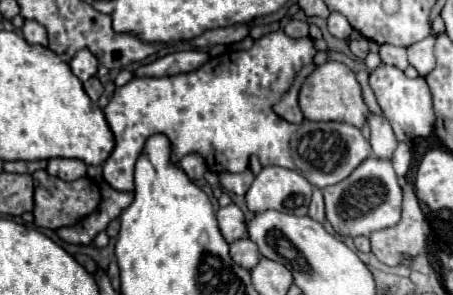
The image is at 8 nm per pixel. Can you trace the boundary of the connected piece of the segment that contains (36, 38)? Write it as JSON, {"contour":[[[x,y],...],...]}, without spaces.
{"contour":[[[25,21],[23,25],[23,37],[27,43],[33,45],[47,45],[47,31],[43,25],[39,25],[37,21]]]}

